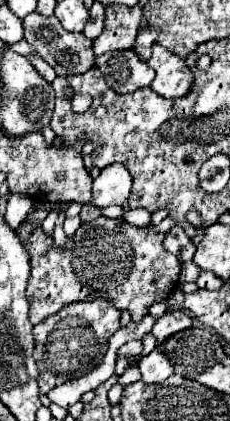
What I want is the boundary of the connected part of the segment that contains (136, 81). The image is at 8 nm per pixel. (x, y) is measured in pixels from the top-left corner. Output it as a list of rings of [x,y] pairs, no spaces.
[[[132,49],[104,53],[96,57],[96,67],[104,75],[108,87],[118,95],[144,89],[154,79],[154,71],[144,61],[136,59],[136,53]]]

